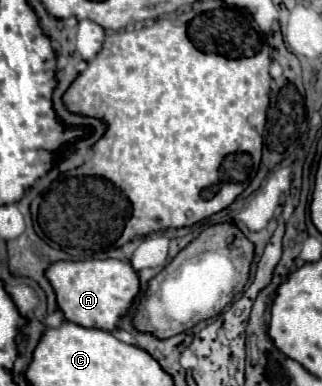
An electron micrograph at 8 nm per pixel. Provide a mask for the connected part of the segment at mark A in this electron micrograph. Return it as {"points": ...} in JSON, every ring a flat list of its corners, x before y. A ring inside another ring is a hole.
{"points":[[105,258,83,262,55,262,47,270,47,278,55,288,57,304,63,310,65,318,85,328,115,330,139,294,139,274,125,260]]}

